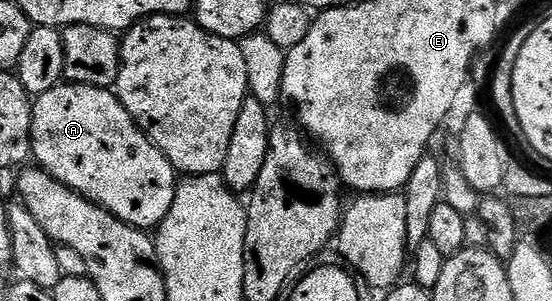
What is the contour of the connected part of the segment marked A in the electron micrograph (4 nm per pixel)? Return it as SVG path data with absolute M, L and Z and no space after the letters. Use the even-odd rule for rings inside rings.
M62 84L51 92L36 95L33 103L33 158L36 165L52 178L96 202L128 226L149 232L160 226L167 212L171 212L179 181L178 171L173 169L160 148L137 127L137 121L129 115L112 89Z

